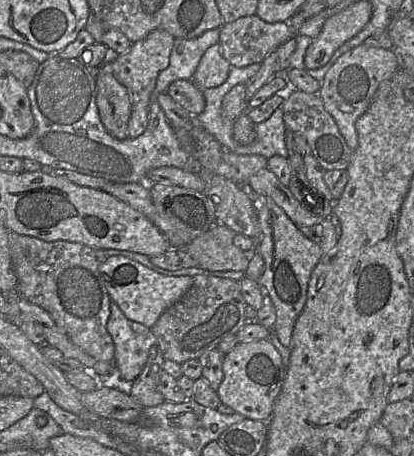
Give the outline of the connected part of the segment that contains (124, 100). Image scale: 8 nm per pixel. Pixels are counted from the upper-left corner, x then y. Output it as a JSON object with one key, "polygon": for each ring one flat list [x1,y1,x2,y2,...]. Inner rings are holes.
{"polygon":[[109,63,95,70,96,105,101,122,107,131,117,138,128,138,128,121,132,114,132,102,127,88,110,72]]}

